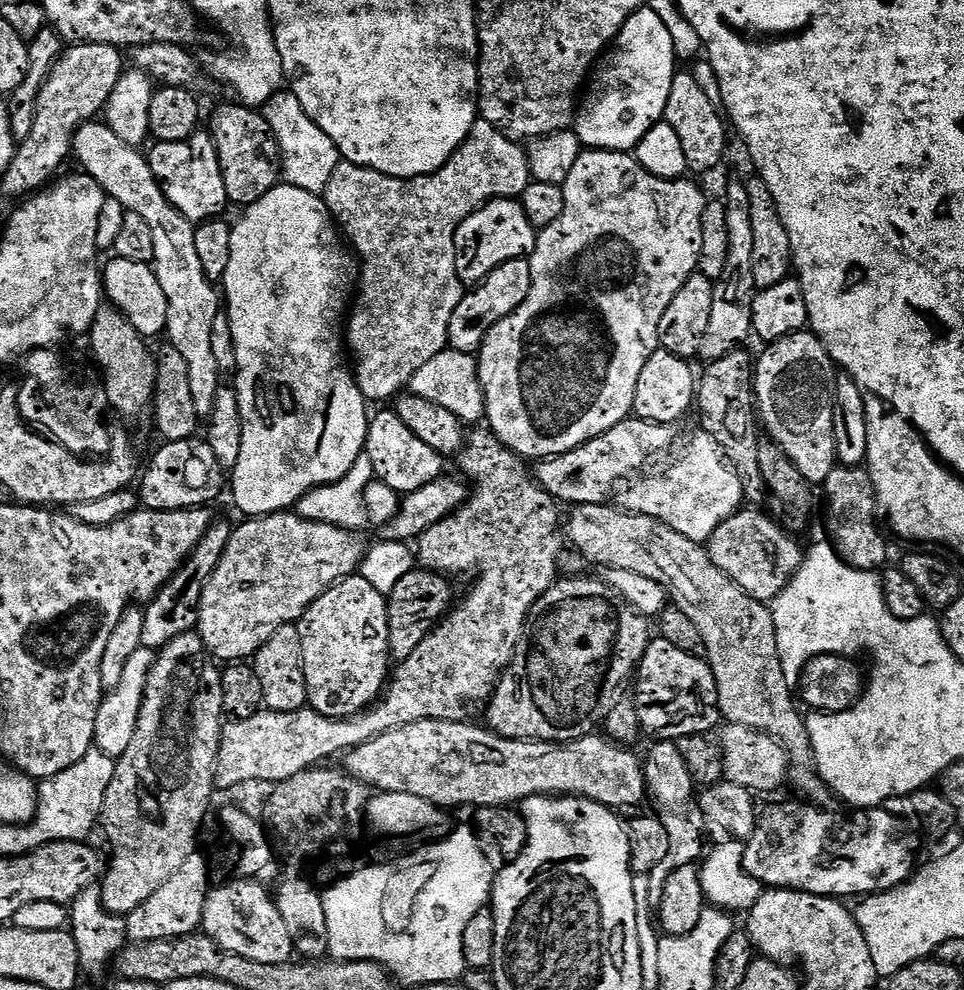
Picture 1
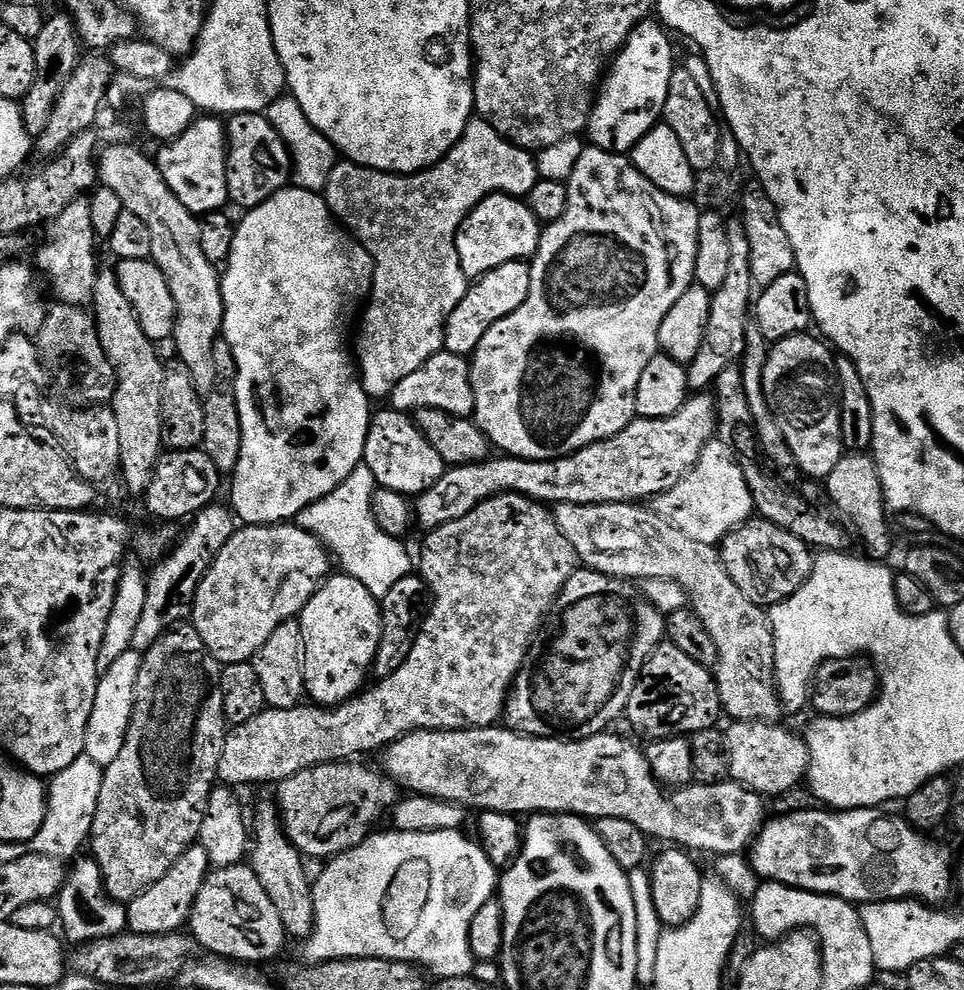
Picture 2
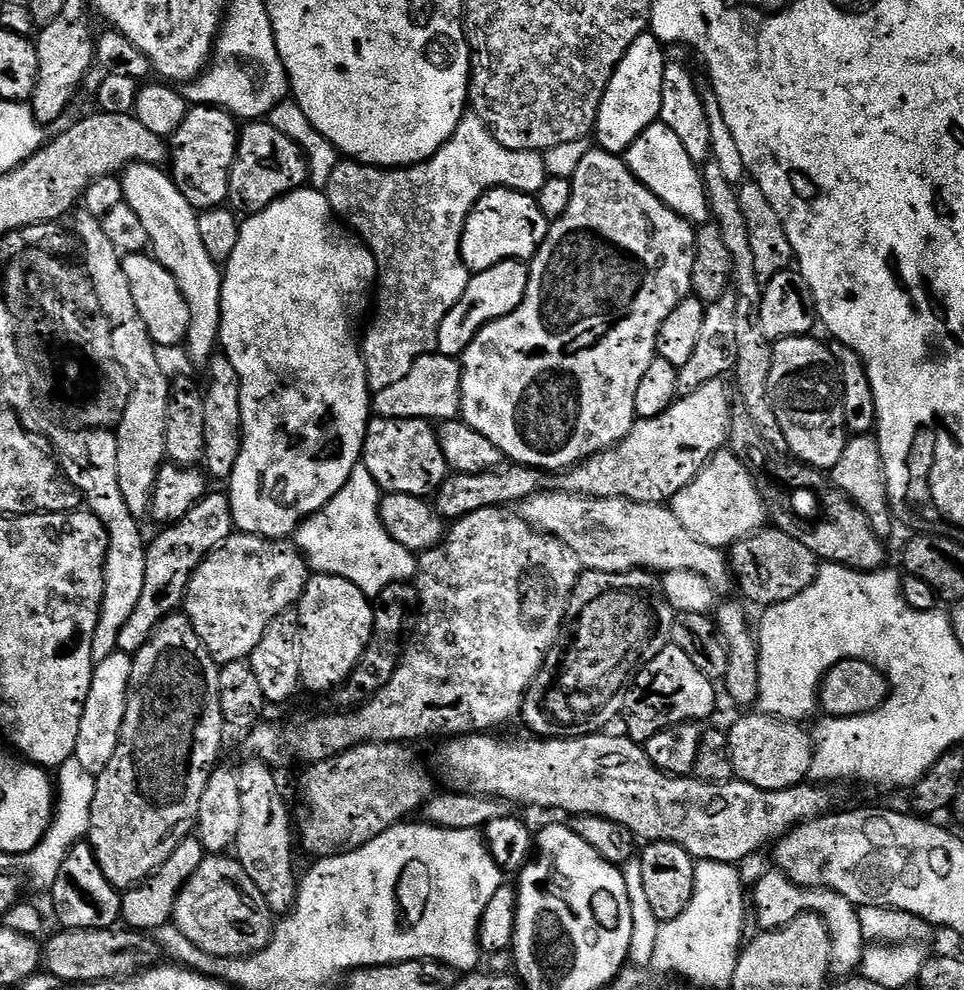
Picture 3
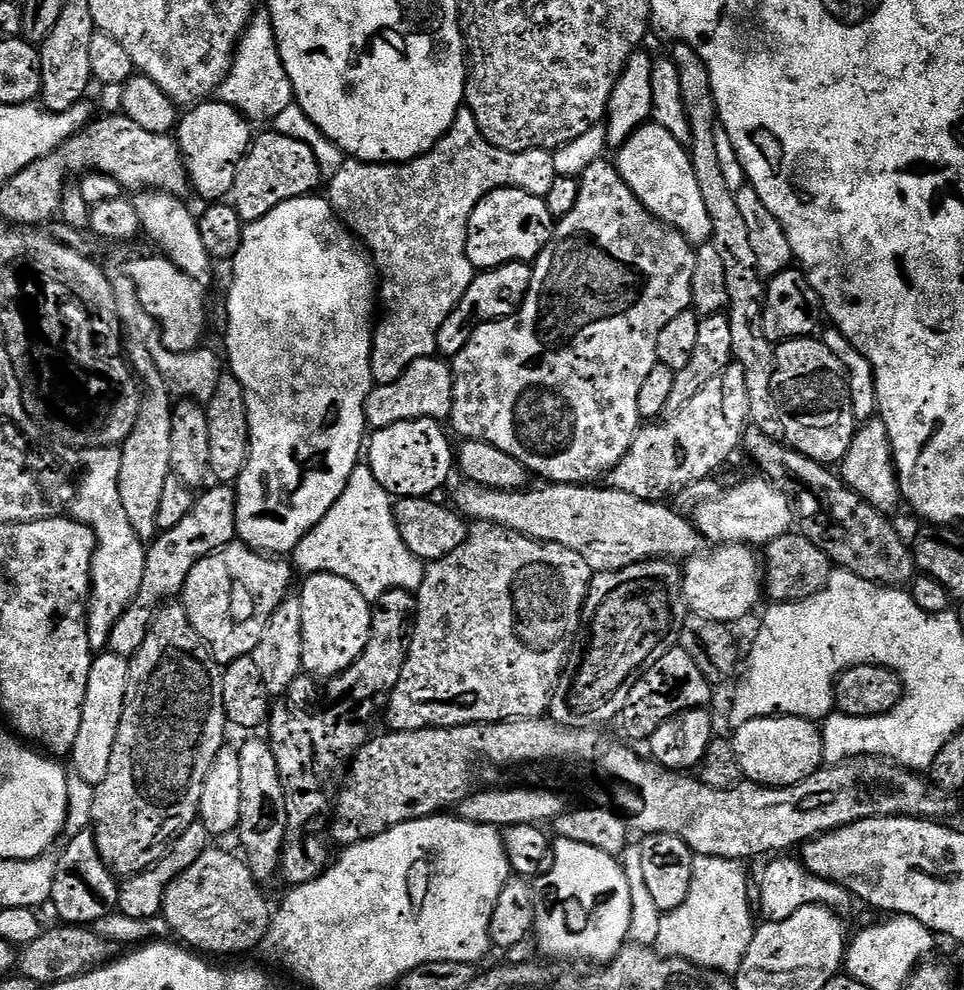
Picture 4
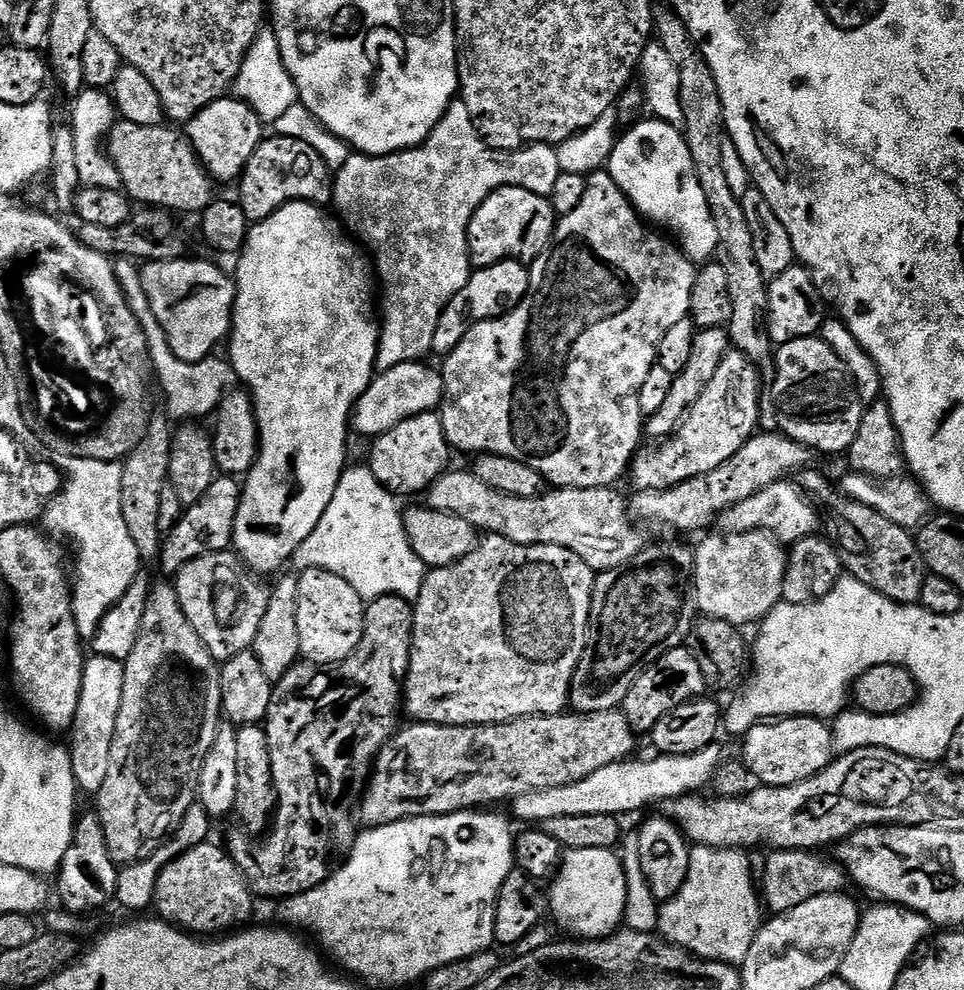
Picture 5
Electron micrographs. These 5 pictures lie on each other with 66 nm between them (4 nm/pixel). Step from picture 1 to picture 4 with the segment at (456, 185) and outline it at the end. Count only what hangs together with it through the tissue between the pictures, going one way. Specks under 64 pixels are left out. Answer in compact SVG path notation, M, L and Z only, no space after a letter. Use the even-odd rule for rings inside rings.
M467 106L461 107L460 113L454 118L454 122L450 126L450 130L429 152L413 160L407 160L405 164L368 164L364 160L345 159L343 166L338 170L338 174L334 174L327 181L326 199L332 205L332 211L336 213L340 223L368 249L378 273L378 319L375 321L372 334L372 379L376 384L394 382L415 360L437 355L438 330L442 326L442 322L446 322L446 318L454 310L454 306L458 306L462 294L466 294L474 275L472 263L466 254L466 234L468 233L470 214L478 206L480 199L499 188L521 188L535 196L544 197L550 190L550 186L554 186L556 177L551 151L535 148L525 152L507 152L501 148L495 148L480 133L478 122Z

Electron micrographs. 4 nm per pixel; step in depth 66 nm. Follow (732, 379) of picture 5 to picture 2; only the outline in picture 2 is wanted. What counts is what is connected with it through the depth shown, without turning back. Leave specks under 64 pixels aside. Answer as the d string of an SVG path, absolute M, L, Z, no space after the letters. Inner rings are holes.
M708 394L689 395L673 416L654 418L653 420L635 419L618 434L605 440L594 442L568 456L559 456L556 460L527 460L507 454L489 458L482 464L458 464L449 467L426 491L420 493L414 500L414 516L424 530L438 526L446 526L446 522L458 522L458 518L466 518L470 510L474 510L482 502L492 496L501 496L504 492L516 492L536 500L545 506L558 504L630 504L633 502L648 502L668 492L678 484L680 479L694 467L702 450L717 435L716 401Z

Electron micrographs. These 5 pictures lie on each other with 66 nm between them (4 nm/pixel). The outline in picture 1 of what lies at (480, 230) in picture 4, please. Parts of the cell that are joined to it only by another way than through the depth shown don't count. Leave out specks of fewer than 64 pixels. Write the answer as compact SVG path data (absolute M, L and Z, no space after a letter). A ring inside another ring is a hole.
M519 199L489 200L474 214L470 214L458 226L456 231L456 269L460 283L475 286L498 266L511 260L523 260L531 257L536 249L538 229L526 218L526 210L522 210Z

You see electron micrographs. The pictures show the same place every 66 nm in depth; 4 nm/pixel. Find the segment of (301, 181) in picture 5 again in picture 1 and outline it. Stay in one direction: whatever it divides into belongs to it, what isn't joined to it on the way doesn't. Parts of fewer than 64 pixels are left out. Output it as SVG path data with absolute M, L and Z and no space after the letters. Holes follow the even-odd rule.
M231 103L213 110L210 135L216 147L229 201L233 205L247 206L258 202L258 198L281 183L280 143L274 138L263 111L249 108L247 104Z

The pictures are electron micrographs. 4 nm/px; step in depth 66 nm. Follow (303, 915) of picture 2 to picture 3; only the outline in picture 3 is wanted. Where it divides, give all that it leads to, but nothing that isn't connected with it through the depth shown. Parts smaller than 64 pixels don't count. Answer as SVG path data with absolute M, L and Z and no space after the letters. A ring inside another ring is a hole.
M255 758L245 759L244 765L239 765L238 790L242 790L242 826L238 826L238 834L234 845L234 858L250 874L250 882L262 890L262 898L266 898L268 907L276 914L291 912L296 904L296 889L298 887L298 872L292 861L292 840L294 844L294 816L288 813L288 804L284 801L284 792L280 789L280 780L275 776L273 765L265 764Z

